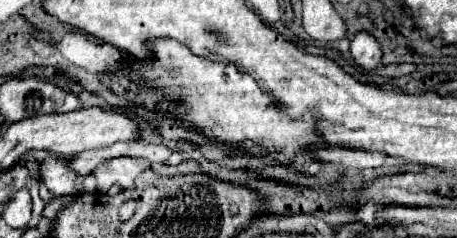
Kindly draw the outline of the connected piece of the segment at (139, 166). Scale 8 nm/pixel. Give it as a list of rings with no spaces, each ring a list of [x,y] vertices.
[[[113,158],[113,160],[103,160],[95,168],[95,180],[97,180],[97,190],[107,192],[115,182],[123,186],[123,190],[133,188],[133,180],[149,170],[149,162],[145,158]]]

